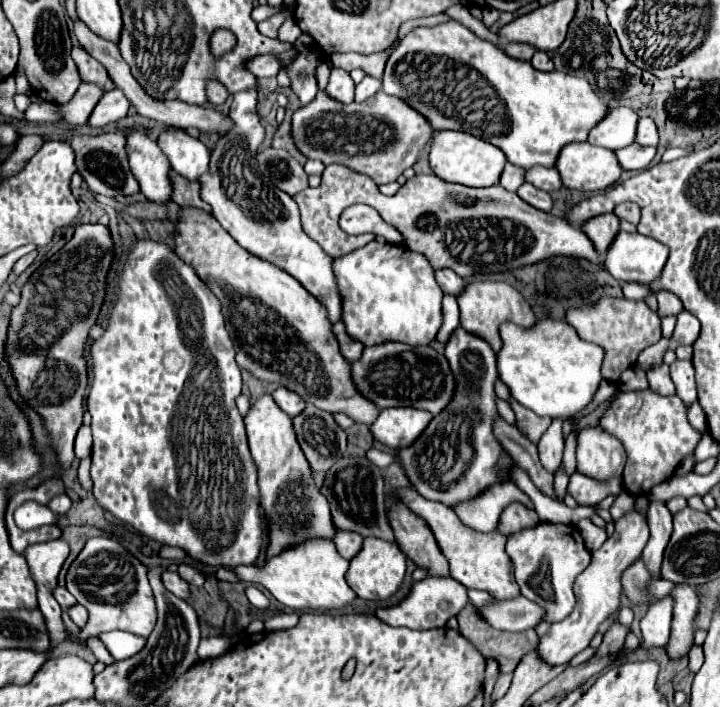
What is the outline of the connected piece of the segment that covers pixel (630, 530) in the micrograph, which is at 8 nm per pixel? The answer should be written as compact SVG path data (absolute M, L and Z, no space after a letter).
M632 508L628 514L624 514L620 520L614 522L614 534L602 544L600 550L596 550L592 554L592 562L590 566L576 578L574 584L574 594L576 594L576 608L574 612L558 622L552 624L550 630L540 638L536 652L538 656L550 664L550 666L558 666L558 664L566 664L570 662L580 650L588 648L590 640L594 638L598 626L612 614L618 610L620 606L620 598L622 598L622 590L620 590L620 574L622 570L626 570L626 566L630 566L634 560L640 558L650 530L648 530L648 520L642 512L638 512L636 508Z

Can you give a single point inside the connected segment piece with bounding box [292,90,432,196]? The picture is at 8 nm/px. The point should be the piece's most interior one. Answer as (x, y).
(382, 137)

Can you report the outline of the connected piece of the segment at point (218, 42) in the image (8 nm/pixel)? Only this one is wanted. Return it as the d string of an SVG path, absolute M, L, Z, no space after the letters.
M216 30L216 34L212 34L212 52L216 56L224 54L224 50L230 50L234 44L236 38L228 30Z

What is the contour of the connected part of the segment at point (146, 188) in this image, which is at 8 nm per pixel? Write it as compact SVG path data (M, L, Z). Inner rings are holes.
M142 130L126 132L126 150L130 170L136 176L142 194L152 202L166 204L172 194L168 158L164 158L156 142L150 140Z

